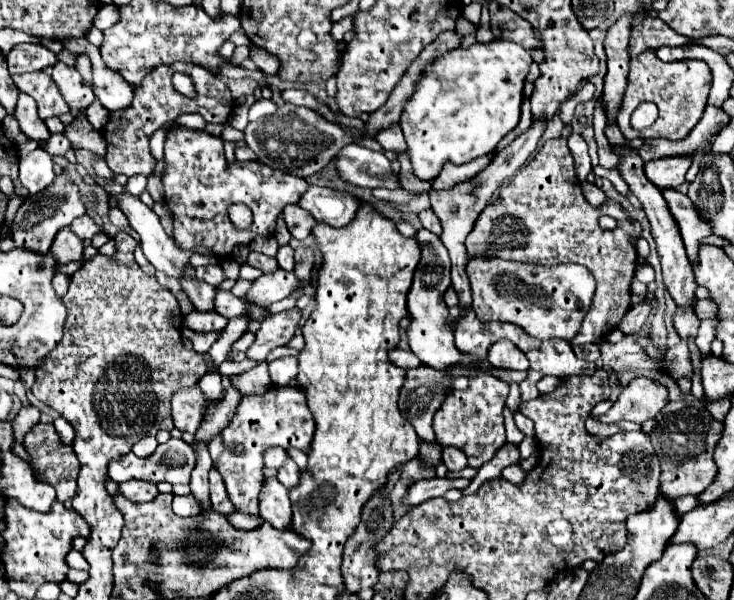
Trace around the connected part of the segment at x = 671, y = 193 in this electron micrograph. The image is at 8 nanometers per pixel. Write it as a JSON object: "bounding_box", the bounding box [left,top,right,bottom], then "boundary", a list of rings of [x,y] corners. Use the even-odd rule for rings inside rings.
{"bounding_box":[663,190,713,264],"boundary":[[[665,190],[663,198],[669,204],[669,210],[681,230],[685,250],[691,263],[697,264],[699,240],[713,234],[713,226],[701,218],[699,210],[693,206],[689,196],[677,192],[677,190]]]}

